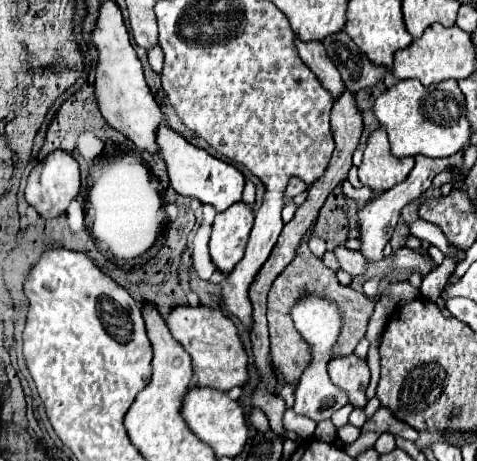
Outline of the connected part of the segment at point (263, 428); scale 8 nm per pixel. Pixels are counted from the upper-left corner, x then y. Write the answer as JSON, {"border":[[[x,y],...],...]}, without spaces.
{"border":[[[255,408],[253,412],[251,412],[251,416],[249,416],[249,422],[251,422],[251,426],[257,430],[257,432],[269,432],[269,420],[267,420],[267,416],[259,410],[259,408]]]}

